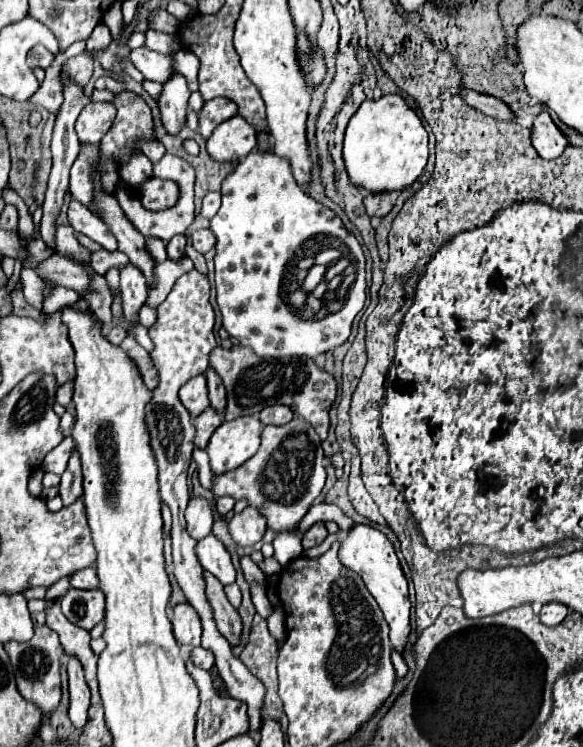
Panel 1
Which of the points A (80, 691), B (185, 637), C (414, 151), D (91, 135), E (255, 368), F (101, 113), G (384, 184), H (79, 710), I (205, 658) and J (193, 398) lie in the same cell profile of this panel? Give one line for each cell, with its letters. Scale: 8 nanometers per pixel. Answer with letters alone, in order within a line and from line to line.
A H
B
C G
D F
E
I
J

